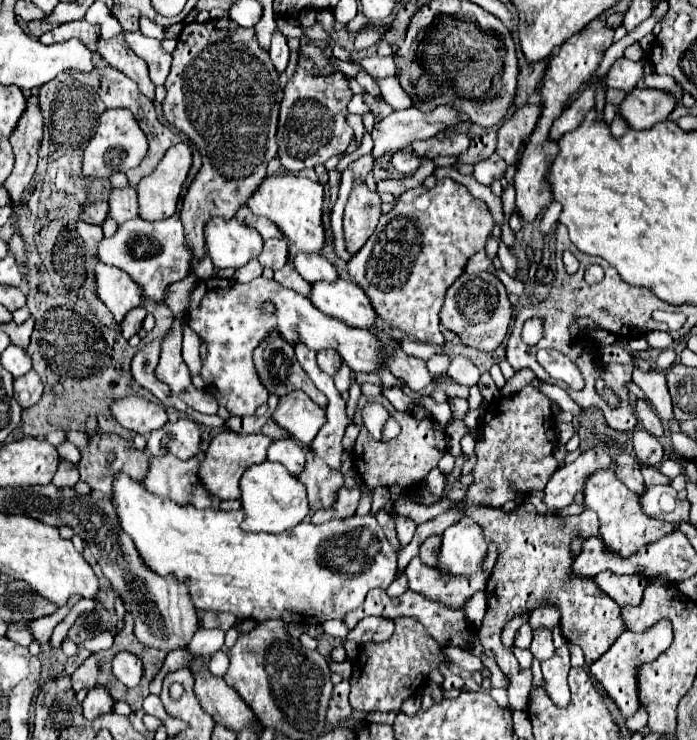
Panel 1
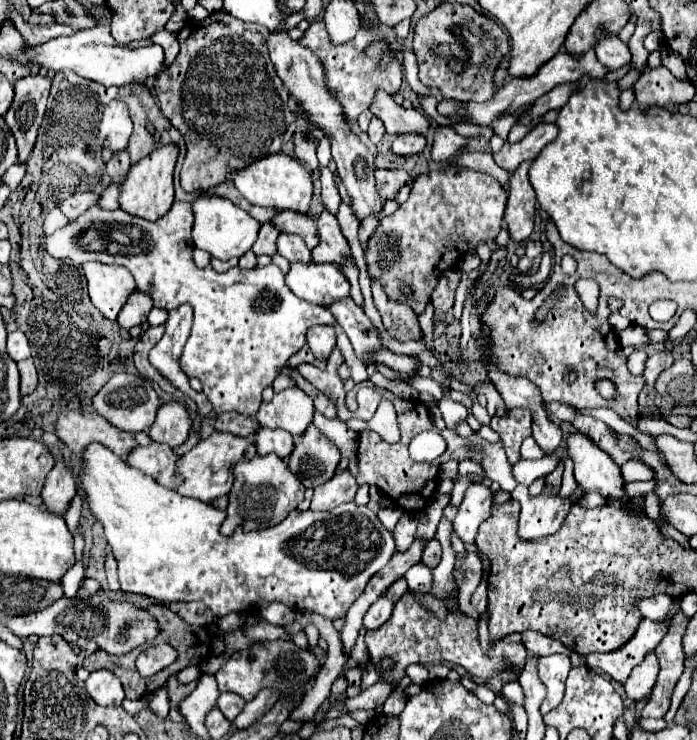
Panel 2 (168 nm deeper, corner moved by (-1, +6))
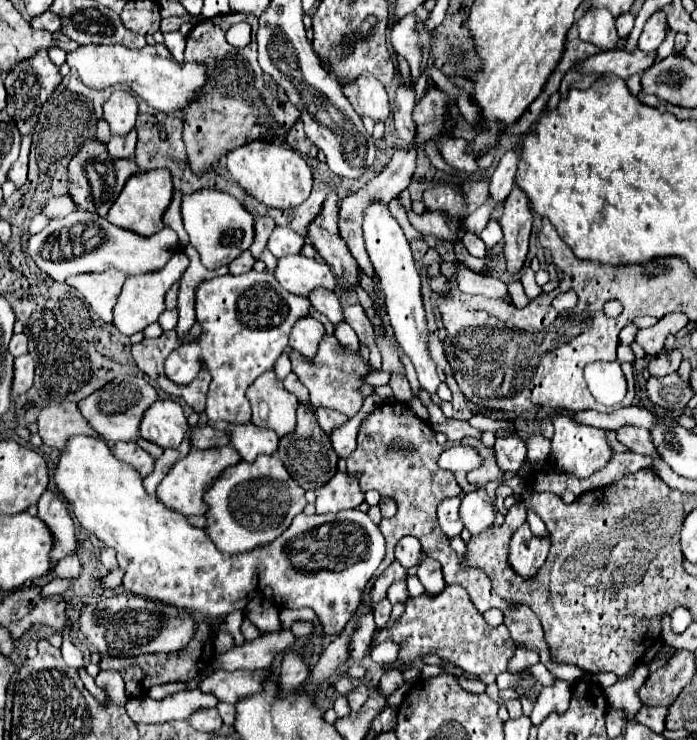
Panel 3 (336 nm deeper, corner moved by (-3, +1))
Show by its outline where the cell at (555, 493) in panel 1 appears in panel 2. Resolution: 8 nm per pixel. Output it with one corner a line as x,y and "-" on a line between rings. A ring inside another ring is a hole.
520,484
512,494
520,502
518,536
522,540
536,540
554,534
572,506
570,498
562,498
558,492
540,492
540,496
528,496
528,488

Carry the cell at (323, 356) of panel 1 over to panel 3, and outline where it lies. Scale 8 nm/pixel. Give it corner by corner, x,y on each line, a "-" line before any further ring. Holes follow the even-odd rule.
306,315
290,331
290,347
300,351
306,357
312,357
318,351
318,343
322,341
324,333
326,331
324,331
322,323
312,319
310,315

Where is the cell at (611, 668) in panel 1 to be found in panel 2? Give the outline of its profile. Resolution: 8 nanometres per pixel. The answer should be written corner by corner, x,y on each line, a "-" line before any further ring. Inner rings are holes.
668,616
668,620
664,620
664,624
656,624
652,620
642,620
636,634
632,636
632,640
628,640
628,644
612,650
612,652
606,652
606,654
588,654
586,662
592,668
600,668
612,680
624,684
628,680
628,676
632,674
632,668
636,668
640,664
640,660
644,660
644,656
648,656
648,652
654,652
654,648
660,644
660,640
664,638
664,632
668,632
668,628
670,628
670,616

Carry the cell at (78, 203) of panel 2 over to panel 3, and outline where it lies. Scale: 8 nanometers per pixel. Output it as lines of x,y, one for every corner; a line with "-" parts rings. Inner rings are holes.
60,195
60,197
52,197
44,207
42,213
48,219
62,219
66,215
70,215
76,209
76,205
72,205
72,199
68,195

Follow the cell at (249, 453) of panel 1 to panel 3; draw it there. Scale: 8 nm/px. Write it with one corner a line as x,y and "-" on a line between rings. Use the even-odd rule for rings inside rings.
220,447
220,449
206,449
206,451
190,451
184,459
180,459
170,473
160,481
156,489
156,497
172,511
188,515
204,515
206,503
202,501
204,491
218,479
218,473
222,473
226,467
238,463
240,457
232,447

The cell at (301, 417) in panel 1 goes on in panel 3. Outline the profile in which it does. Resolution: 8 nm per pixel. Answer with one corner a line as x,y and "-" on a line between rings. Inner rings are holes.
270,369
270,373
264,373
262,377
258,377
258,381
254,381
254,385
250,385
246,399
252,407
254,425
272,429
278,433
278,437
294,431
298,399
284,389
274,369

